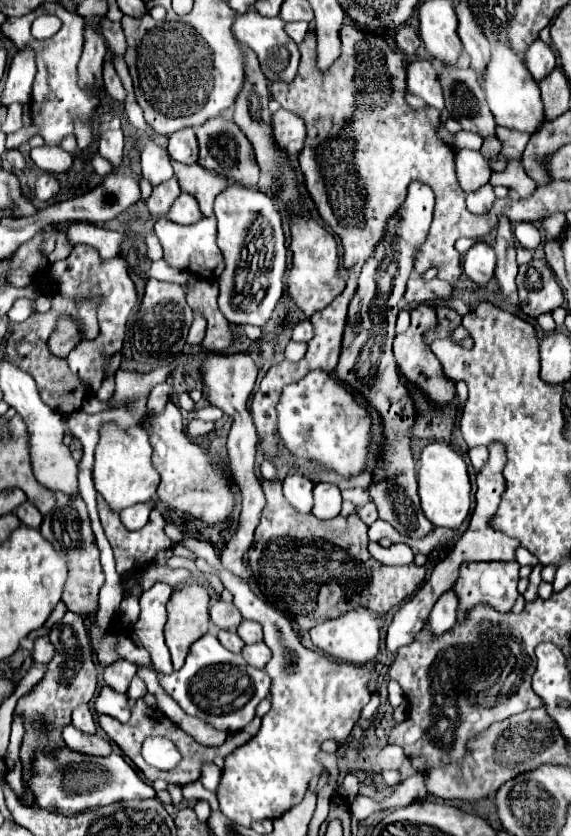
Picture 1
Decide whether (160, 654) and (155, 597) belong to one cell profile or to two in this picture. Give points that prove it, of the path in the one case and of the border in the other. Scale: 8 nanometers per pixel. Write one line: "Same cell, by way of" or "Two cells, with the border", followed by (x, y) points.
Same cell, by way of (152, 635), (145, 599)

